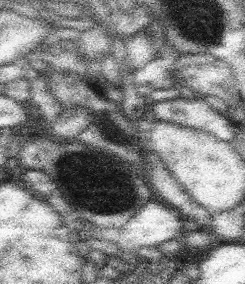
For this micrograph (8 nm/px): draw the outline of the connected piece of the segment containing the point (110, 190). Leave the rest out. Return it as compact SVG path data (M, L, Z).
M37 135L28 136L28 139L17 156L21 163L20 170L44 171L88 226L113 226L119 231L152 199L151 196L156 196L139 169L106 150L86 146L77 139L69 140L67 144L52 142Z

